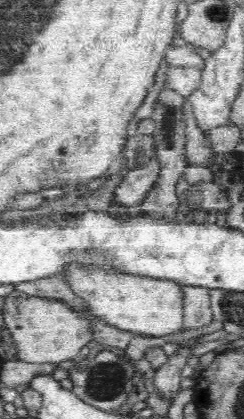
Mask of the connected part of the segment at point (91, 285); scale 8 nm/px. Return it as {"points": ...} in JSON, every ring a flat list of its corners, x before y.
{"points":[[69,262,62,269,62,281,69,285,91,312,105,324,131,331,135,335,161,337,183,330,183,290,181,284,156,276,143,276,109,268,103,264,83,264]]}

